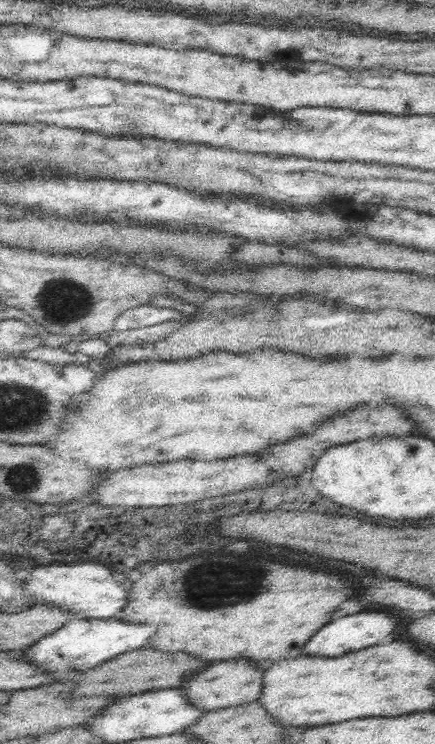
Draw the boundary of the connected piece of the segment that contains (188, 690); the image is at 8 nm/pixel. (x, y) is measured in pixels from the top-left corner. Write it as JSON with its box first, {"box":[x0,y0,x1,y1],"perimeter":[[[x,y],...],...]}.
{"box":[180,660,260,713],"perimeter":[[[222,660],[196,672],[188,682],[180,686],[180,692],[188,704],[200,708],[204,713],[236,704],[246,704],[258,698],[260,694],[260,672],[252,668],[246,660]]]}

